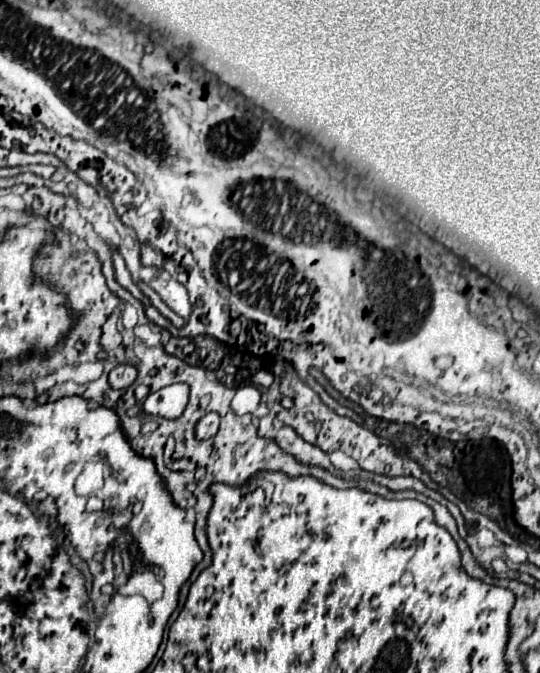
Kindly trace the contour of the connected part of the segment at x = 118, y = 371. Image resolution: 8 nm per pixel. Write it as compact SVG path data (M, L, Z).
M120 364L108 374L108 380L112 388L128 388L136 380L136 368L130 364Z

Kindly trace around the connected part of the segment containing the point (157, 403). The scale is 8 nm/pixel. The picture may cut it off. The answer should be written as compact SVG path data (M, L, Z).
M175 383L156 392L144 400L144 412L162 418L180 418L189 400L190 388L185 383Z

